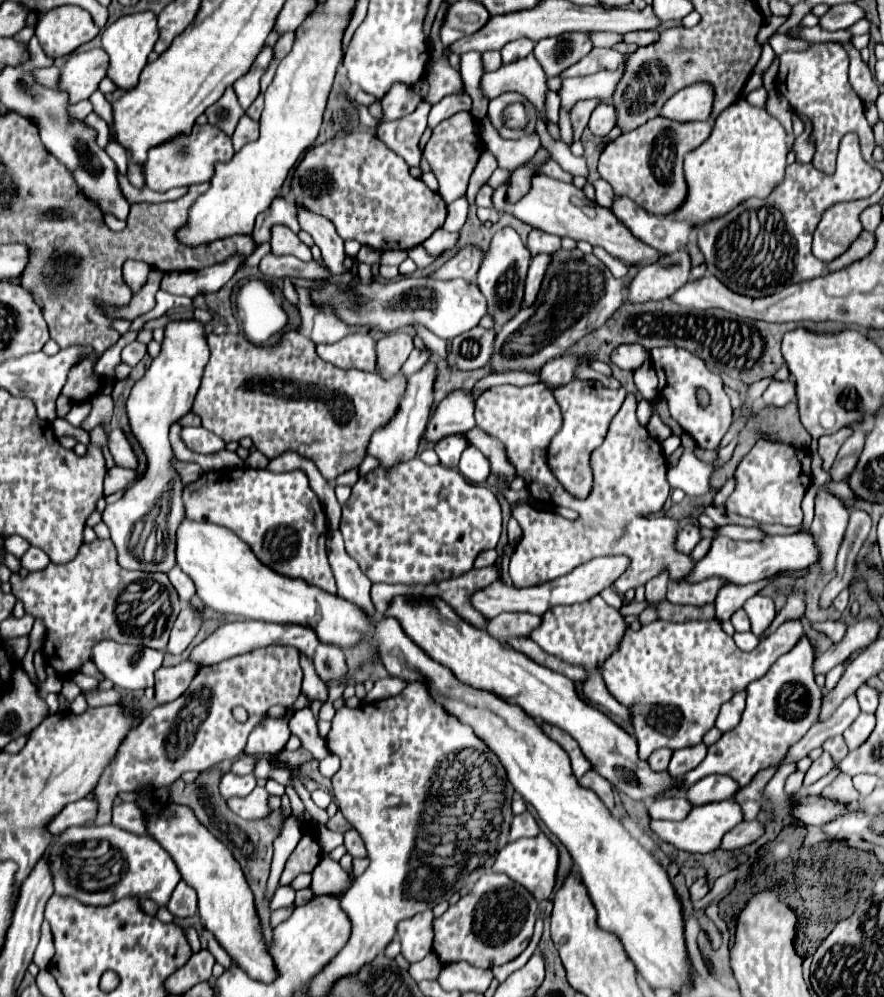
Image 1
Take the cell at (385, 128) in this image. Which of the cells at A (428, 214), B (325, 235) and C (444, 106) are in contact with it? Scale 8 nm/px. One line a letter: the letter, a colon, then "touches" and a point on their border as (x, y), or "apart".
A: touches (391, 149)
B: apart
C: touches (428, 115)

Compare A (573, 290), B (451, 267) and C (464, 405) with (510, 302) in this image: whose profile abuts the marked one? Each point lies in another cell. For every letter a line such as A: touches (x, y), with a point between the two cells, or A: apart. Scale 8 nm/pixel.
A: touches (511, 318)
B: touches (479, 268)
C: apart

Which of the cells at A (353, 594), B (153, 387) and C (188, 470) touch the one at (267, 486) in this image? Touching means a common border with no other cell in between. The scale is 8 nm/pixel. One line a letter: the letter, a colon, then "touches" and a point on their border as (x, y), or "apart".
A: touches (329, 563)
B: touches (183, 501)
C: touches (194, 480)

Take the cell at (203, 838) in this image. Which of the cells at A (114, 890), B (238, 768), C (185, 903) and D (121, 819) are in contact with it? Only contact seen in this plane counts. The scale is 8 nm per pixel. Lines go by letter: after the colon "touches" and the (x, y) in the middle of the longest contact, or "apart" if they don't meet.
A: touches (167, 853)
B: apart
C: touches (194, 892)
D: touches (146, 823)

